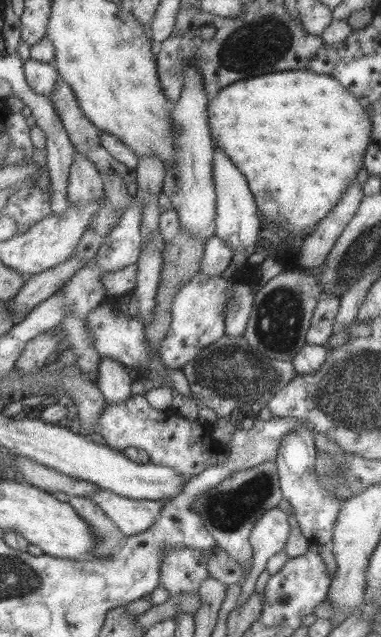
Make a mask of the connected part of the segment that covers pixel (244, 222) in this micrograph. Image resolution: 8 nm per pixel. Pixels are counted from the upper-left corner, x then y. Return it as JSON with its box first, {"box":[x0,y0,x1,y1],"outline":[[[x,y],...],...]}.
{"box":[211,144,262,254],"outline":[[[215,144],[211,145],[211,149],[213,149],[214,157],[212,178],[216,193],[214,235],[222,239],[233,254],[244,251],[245,253],[253,253],[259,229],[262,229],[262,220],[259,216],[254,197],[248,188],[246,179],[235,165],[229,161],[229,158]]]}

